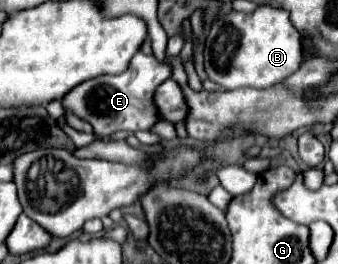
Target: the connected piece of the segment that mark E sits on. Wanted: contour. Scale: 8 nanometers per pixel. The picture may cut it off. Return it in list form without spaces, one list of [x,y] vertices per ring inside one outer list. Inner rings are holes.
[[[135,54],[125,72],[115,76],[99,76],[79,84],[65,96],[63,106],[65,110],[91,122],[95,134],[101,134],[101,136],[109,136],[113,132],[151,130],[159,122],[157,108],[153,108],[153,92],[169,76],[171,76],[169,64],[159,64],[155,56]]]

